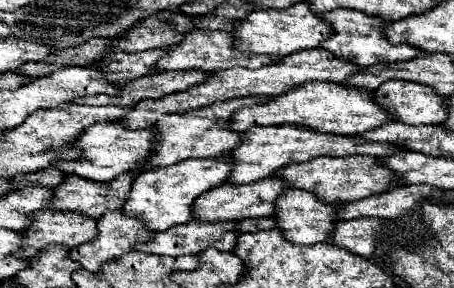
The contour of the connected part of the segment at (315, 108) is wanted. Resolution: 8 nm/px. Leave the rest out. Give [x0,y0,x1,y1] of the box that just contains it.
[229,82,391,136]

